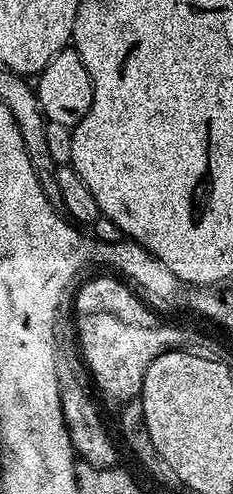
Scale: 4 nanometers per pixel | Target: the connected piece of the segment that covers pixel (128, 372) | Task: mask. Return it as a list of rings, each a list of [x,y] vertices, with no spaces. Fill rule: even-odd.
[[[93,311],[84,314],[79,322],[79,346],[83,349],[83,358],[91,369],[91,378],[95,386],[111,402],[126,404],[138,399],[143,393],[145,372],[149,364],[170,350],[186,350],[188,346],[203,346],[202,333],[182,330],[179,326],[158,324],[153,328],[139,328],[127,324],[105,311]]]

